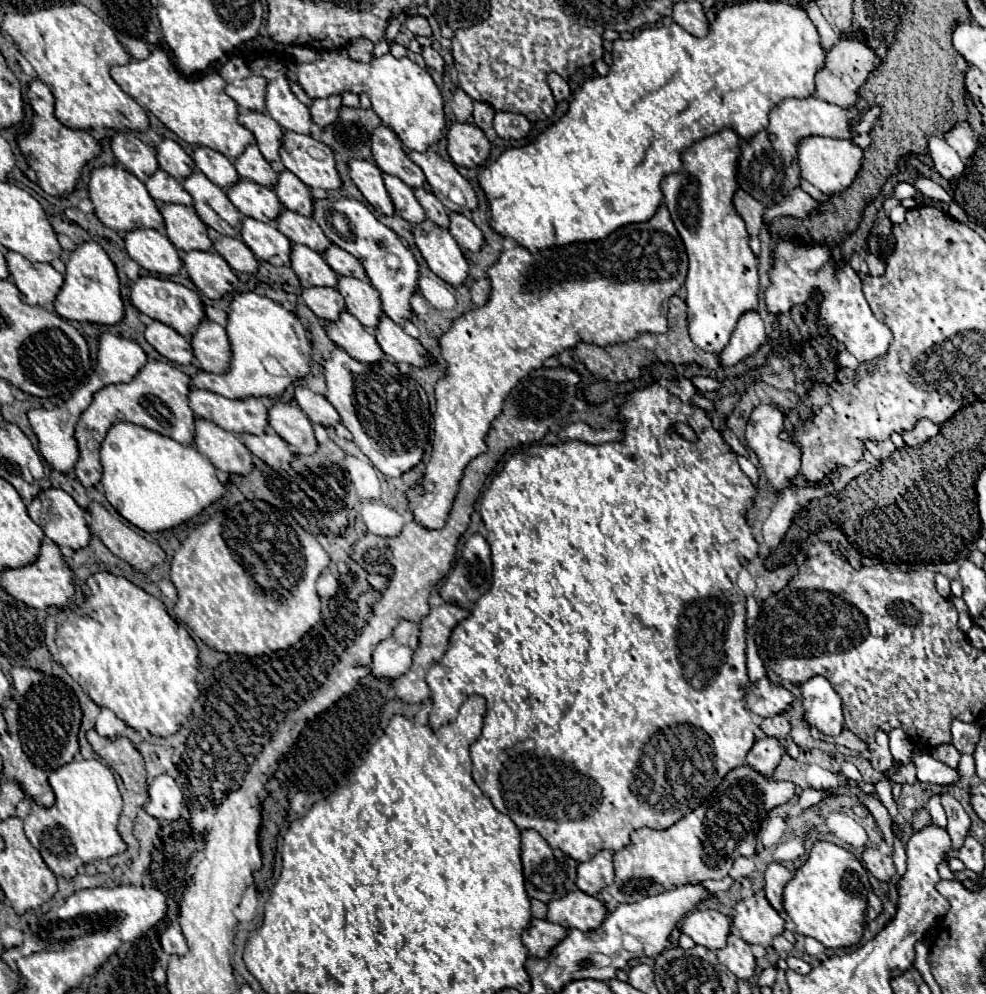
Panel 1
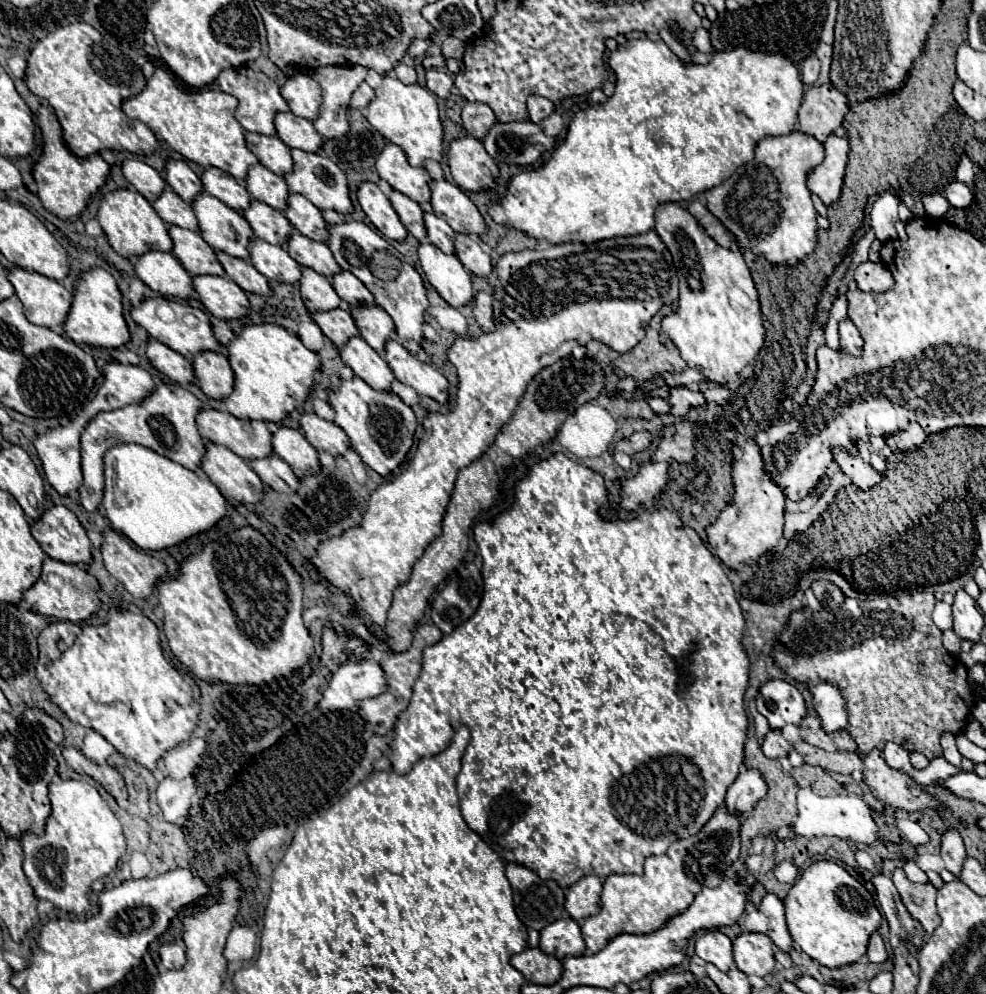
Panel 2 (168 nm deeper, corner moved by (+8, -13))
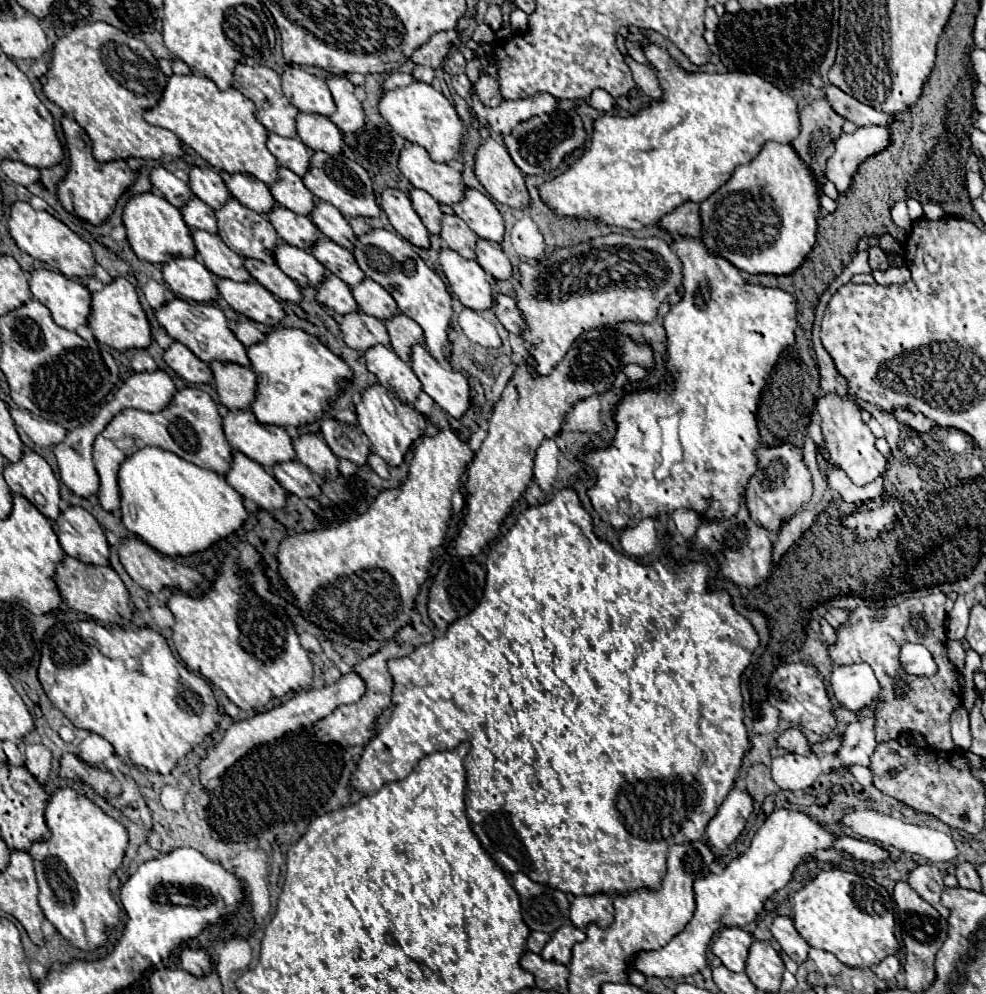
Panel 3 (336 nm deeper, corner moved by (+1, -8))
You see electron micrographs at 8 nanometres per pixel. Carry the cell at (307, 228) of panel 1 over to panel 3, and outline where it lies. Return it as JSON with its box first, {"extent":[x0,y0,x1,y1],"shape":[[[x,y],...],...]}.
{"extent":[311,238,365,286],"shape":[[[319,238],[319,242],[311,248],[311,254],[335,276],[339,276],[345,284],[349,286],[357,286],[359,282],[365,280],[363,270],[357,266],[353,254],[343,248],[337,246],[335,242],[331,242],[329,238]]]}

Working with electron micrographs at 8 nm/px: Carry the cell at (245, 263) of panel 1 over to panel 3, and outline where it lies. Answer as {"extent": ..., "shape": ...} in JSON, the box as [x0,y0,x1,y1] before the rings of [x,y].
{"extent":[245,258,301,304],"shape":[[[247,258],[245,268],[261,286],[265,286],[269,292],[273,292],[279,300],[295,302],[295,304],[301,302],[301,288],[289,276],[285,276],[285,272],[281,272],[281,268],[277,268],[277,264],[265,264],[265,262]]]}

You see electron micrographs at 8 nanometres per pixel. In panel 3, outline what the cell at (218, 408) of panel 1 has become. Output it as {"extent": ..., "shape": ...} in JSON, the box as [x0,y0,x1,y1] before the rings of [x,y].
{"extent":[223,410,295,468],"shape":[[[243,410],[243,412],[229,412],[223,418],[223,430],[227,436],[227,442],[231,444],[233,450],[245,454],[247,458],[259,462],[265,468],[273,468],[275,464],[281,462],[289,462],[295,460],[295,450],[293,450],[293,440],[289,438],[289,434],[285,432],[285,428],[281,426],[267,426],[267,424],[259,424],[257,418],[253,416],[253,412]]]}

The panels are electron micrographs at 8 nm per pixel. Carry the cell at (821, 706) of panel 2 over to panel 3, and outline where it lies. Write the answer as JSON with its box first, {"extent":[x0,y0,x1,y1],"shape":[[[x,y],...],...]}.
{"extent":[831,664,881,712],"shape":[[[869,664],[835,666],[831,676],[831,690],[835,698],[849,710],[859,712],[881,690]]]}

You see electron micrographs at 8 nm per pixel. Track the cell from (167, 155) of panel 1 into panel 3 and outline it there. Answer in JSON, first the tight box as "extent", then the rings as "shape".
{"extent":[189,168,231,210],"shape":[[[193,168],[189,186],[191,186],[193,194],[197,198],[201,198],[205,204],[209,204],[213,210],[223,208],[227,204],[227,200],[231,198],[223,178],[215,170],[211,170],[211,168],[207,168],[207,170]]]}

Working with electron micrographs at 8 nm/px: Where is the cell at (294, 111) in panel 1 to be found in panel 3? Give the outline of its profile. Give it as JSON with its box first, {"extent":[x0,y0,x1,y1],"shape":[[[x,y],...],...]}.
{"extent":[297,112,343,156],"shape":[[[301,112],[297,116],[297,134],[311,150],[323,150],[331,156],[341,154],[343,150],[341,130],[325,116]]]}

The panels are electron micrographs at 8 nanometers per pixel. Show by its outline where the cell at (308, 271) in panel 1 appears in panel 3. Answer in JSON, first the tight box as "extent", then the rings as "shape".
{"extent":[317,272,359,316],"shape":[[[331,272],[327,274],[325,282],[319,286],[319,292],[317,292],[317,300],[325,306],[325,308],[331,308],[333,312],[345,316],[349,312],[357,312],[359,306],[351,294],[351,288],[339,280],[337,276],[333,276]]]}

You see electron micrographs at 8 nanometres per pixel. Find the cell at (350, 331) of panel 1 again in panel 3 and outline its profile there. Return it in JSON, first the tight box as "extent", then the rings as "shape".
{"extent":[365,346,421,404],"shape":[[[375,346],[365,352],[367,368],[373,372],[379,380],[379,384],[385,384],[387,390],[395,392],[397,400],[405,404],[413,404],[417,396],[421,394],[421,382],[415,376],[415,372],[391,350],[385,346]]]}

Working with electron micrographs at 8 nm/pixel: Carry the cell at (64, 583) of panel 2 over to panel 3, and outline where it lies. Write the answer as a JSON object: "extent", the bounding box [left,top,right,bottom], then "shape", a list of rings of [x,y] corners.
{"extent":[57,556,133,624],"shape":[[[67,556],[63,564],[57,568],[57,586],[63,596],[63,600],[75,608],[77,612],[83,612],[91,616],[97,622],[103,624],[119,624],[121,620],[131,620],[133,618],[133,608],[129,606],[129,592],[123,584],[123,580],[115,574],[111,566],[93,566],[93,564],[83,564],[77,558]]]}

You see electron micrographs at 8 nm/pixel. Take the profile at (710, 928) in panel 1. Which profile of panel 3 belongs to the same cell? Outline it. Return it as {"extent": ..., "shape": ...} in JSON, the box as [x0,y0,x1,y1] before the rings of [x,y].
{"extent":[711,928,753,972],"shape":[[[723,928],[713,942],[711,950],[715,956],[721,958],[721,962],[733,970],[733,972],[743,972],[747,964],[747,954],[749,946],[753,944],[753,936],[741,928]]]}

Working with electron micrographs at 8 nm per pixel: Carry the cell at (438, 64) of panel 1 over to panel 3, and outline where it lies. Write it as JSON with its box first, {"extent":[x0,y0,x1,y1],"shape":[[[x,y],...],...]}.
{"extent":[451,74,473,102],"shape":[[[457,74],[457,76],[453,76],[453,78],[451,78],[451,82],[453,82],[455,92],[457,92],[457,94],[459,94],[463,100],[471,102],[473,88],[471,88],[471,80],[467,78],[467,74]]]}

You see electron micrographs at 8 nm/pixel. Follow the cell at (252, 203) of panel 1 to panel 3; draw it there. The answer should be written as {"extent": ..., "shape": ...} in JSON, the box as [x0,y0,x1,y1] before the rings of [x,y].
{"extent":[267,204,319,250],"shape":[[[279,204],[267,214],[267,220],[287,244],[301,250],[313,248],[313,244],[319,240],[319,228],[307,216],[299,216]]]}

